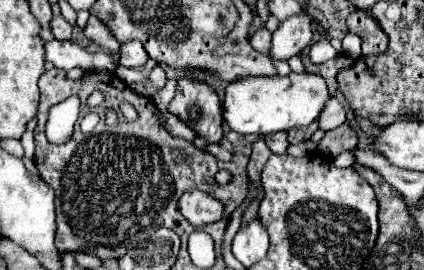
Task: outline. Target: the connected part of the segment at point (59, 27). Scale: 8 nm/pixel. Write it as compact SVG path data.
M54 16L50 20L50 30L54 34L54 38L58 40L68 40L70 38L70 32L72 32L72 26L64 20L64 16Z

